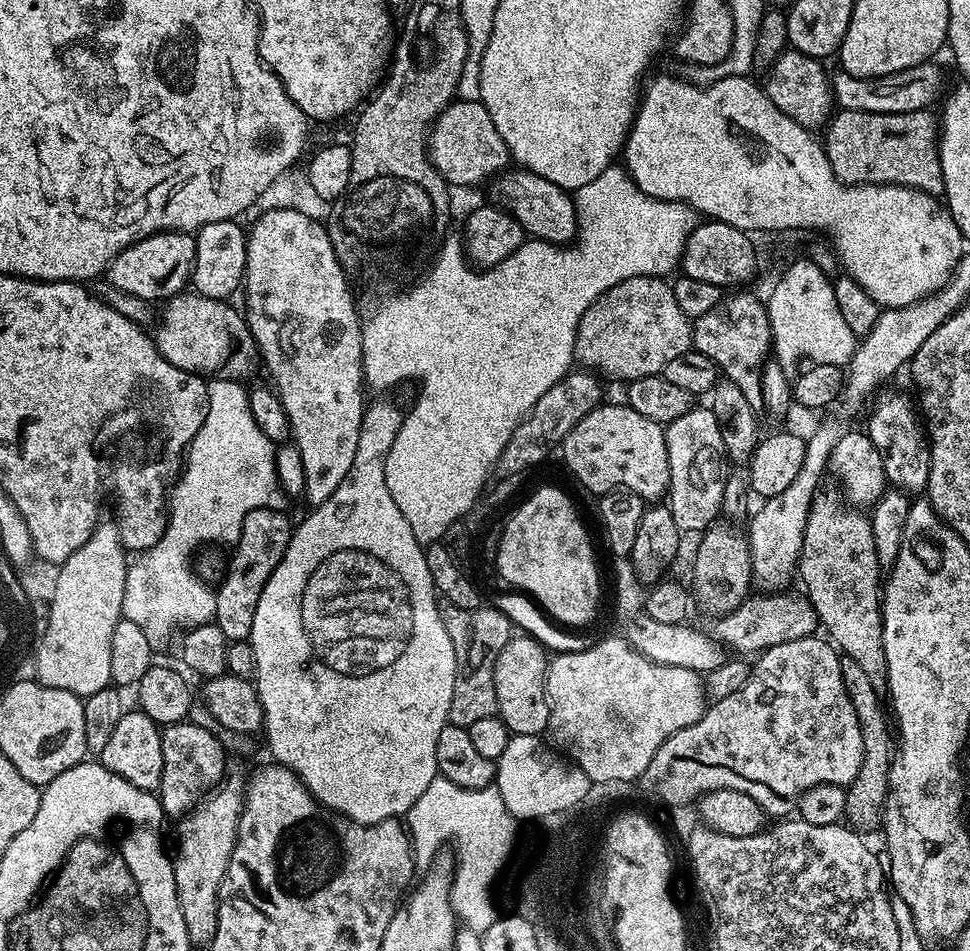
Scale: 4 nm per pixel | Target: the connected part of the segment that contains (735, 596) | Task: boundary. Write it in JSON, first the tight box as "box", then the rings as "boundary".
{"box":[692,522,754,618],"boundary":[[[717,522],[704,529],[699,537],[696,557],[692,560],[694,604],[697,609],[719,618],[738,610],[750,596],[754,587],[752,571],[752,546],[747,535],[735,523]]]}

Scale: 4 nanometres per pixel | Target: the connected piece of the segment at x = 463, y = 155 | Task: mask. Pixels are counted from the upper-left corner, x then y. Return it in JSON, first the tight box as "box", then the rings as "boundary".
{"box":[430,99,510,189],"boundary":[[[457,99],[436,118],[430,133],[430,155],[432,165],[442,174],[453,189],[472,188],[475,184],[495,181],[509,167],[510,157],[494,118],[480,100]]]}

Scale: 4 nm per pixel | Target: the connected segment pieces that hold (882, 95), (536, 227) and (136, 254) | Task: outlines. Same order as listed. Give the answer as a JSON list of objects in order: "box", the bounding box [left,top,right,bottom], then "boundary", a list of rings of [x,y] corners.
[{"box":[831,62,944,114],"boundary":[[[925,62],[906,72],[895,72],[893,76],[858,78],[840,70],[831,77],[832,99],[843,111],[869,112],[870,114],[902,114],[923,112],[936,100],[944,88],[944,76],[935,68],[935,63]]]},{"box":[494,170,578,246],"boundary":[[[508,170],[495,181],[494,187],[500,195],[499,203],[510,213],[529,237],[537,236],[548,246],[568,246],[578,236],[578,204],[571,200],[569,193],[554,182],[527,170]]]},{"box":[106,232,196,302],"boundary":[[[155,232],[145,240],[132,244],[113,258],[106,273],[107,283],[138,294],[138,298],[164,302],[189,287],[196,265],[196,237],[187,232]]]}]

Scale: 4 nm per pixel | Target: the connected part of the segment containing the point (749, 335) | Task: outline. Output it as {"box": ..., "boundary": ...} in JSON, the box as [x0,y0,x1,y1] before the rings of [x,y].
{"box":[692,296,774,414],"boundary":[[[736,296],[733,300],[725,299],[716,311],[706,316],[699,316],[692,329],[692,340],[695,351],[700,352],[706,358],[710,358],[716,363],[717,369],[738,390],[742,390],[742,395],[746,397],[746,402],[758,414],[765,411],[762,398],[762,376],[765,364],[770,360],[774,352],[774,343],[772,341],[772,326],[768,317],[768,305],[763,299],[756,296]]]}

